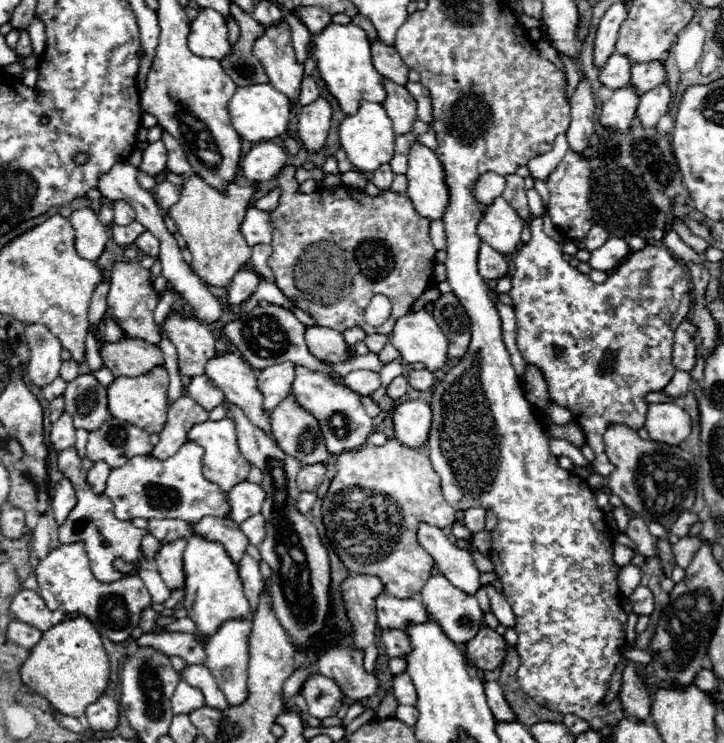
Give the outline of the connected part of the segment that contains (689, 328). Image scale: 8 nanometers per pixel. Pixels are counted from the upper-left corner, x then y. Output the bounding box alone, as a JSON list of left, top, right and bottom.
[672,320,698,372]

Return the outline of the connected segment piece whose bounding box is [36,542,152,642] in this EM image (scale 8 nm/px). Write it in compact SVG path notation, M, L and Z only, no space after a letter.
M80 542L60 544L36 566L38 594L50 610L60 610L62 614L74 612L86 616L96 630L112 642L124 642L132 636L132 630L140 624L140 612L152 604L150 594L140 580L140 576L126 576L116 582L100 582L90 570L86 548Z

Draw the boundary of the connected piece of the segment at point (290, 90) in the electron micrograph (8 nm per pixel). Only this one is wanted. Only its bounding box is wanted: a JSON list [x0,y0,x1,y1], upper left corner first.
[252,18,304,102]

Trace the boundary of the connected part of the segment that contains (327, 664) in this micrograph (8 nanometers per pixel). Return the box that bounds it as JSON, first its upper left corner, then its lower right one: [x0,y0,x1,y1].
[314,646,378,702]

